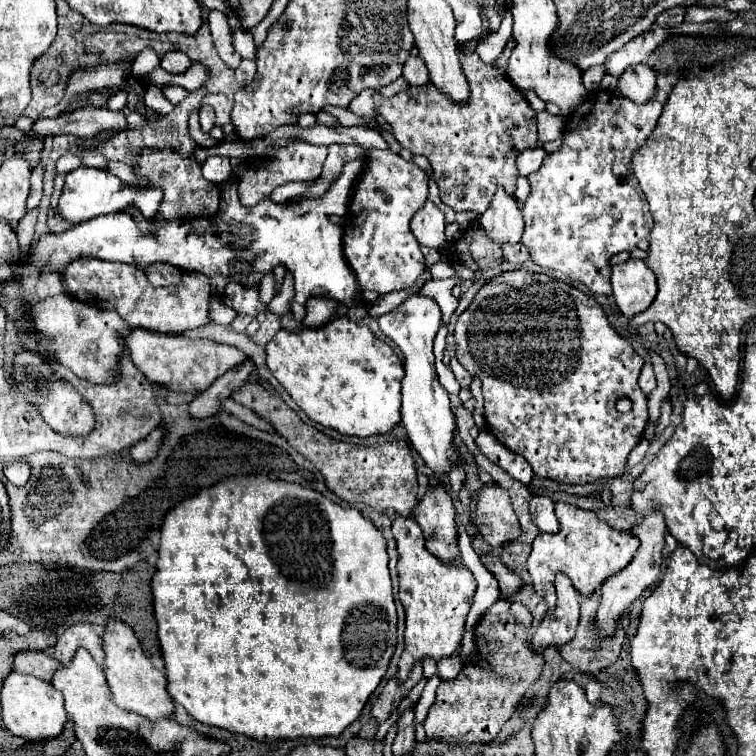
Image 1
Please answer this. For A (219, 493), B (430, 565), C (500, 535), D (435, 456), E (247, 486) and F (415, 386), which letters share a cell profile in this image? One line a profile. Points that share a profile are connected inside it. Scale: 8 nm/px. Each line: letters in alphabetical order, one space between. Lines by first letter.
A E
B
C
D F

